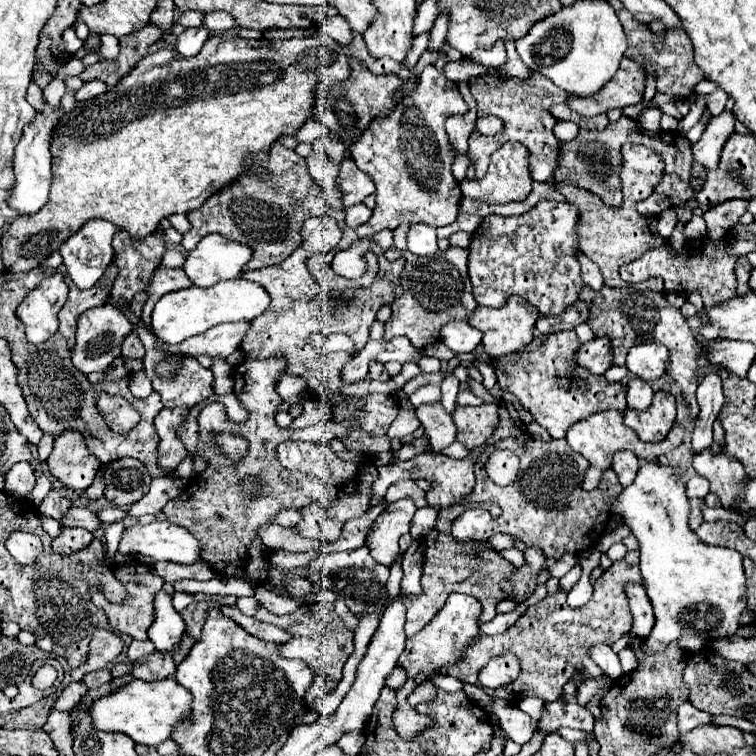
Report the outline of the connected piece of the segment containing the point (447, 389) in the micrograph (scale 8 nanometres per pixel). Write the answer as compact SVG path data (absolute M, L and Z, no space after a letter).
M448 375L446 379L444 379L444 383L442 383L442 407L446 409L446 413L454 413L454 409L456 409L456 395L458 395L458 385L460 385L460 381L458 381L458 377L456 375Z

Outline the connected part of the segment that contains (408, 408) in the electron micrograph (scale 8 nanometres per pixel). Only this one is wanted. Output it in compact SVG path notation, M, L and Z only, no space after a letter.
M410 401L401 402L399 405L401 407L398 417L394 420L387 433L392 445L391 452L398 451L402 447L402 444L397 442L400 435L410 435L420 426L420 422L415 415L414 406Z

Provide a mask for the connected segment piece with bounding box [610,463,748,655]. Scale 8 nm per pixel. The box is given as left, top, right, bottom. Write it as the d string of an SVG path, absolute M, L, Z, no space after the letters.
M644 463L634 483L624 487L610 509L612 515L622 515L632 535L640 541L640 573L656 613L654 631L640 647L644 655L664 651L670 641L686 635L690 629L708 637L736 635L734 631L738 631L746 609L748 589L742 555L736 549L698 541L696 533L686 523L690 505L682 475L682 467Z

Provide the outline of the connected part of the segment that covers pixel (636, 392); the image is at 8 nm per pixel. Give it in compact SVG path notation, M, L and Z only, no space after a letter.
M632 377L628 381L628 407L636 409L636 411L644 411L650 405L652 395L654 395L654 391L652 391L650 383L646 383L638 377Z

